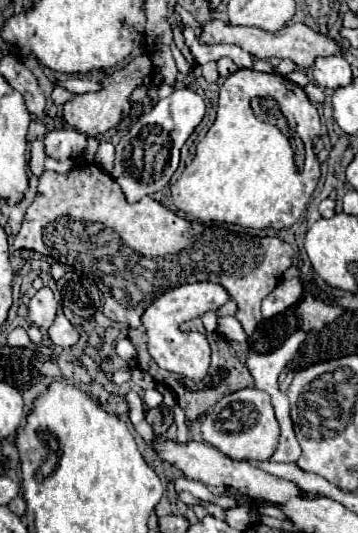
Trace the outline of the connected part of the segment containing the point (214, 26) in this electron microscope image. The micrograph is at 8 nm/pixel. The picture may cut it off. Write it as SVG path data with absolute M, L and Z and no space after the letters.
M211 19L201 27L199 41L201 43L233 43L233 45L239 45L241 49L245 49L247 53L251 53L253 57L259 57L259 59L269 59L269 57L291 59L299 67L311 67L311 61L315 61L315 57L319 57L319 55L321 57L329 57L331 53L341 55L337 43L333 39L329 39L321 33L315 33L305 23L289 23L289 25L281 27L279 31L271 33L271 31L263 31L259 27L235 27L231 23Z

